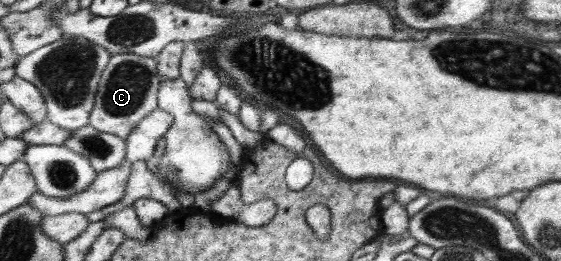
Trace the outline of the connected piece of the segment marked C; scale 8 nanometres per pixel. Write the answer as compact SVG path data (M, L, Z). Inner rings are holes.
M111 54L108 66L104 68L98 82L94 107L88 118L89 124L98 131L126 139L126 135L134 130L146 114L158 108L160 82L155 58L136 54Z

